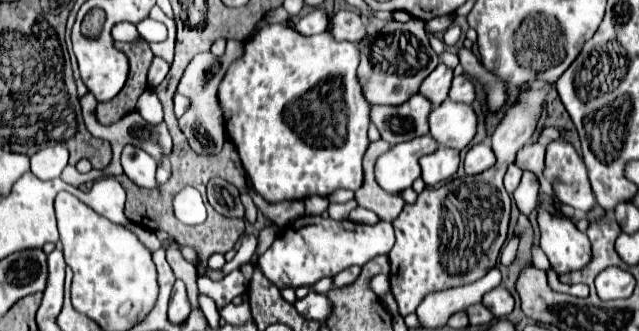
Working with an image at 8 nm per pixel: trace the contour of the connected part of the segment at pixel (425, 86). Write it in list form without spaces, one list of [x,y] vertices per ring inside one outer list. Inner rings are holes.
[[[439,64],[421,84],[421,94],[425,98],[429,98],[435,106],[443,104],[449,96],[449,88],[451,88],[451,78],[453,78],[453,70],[447,68],[445,64]]]

